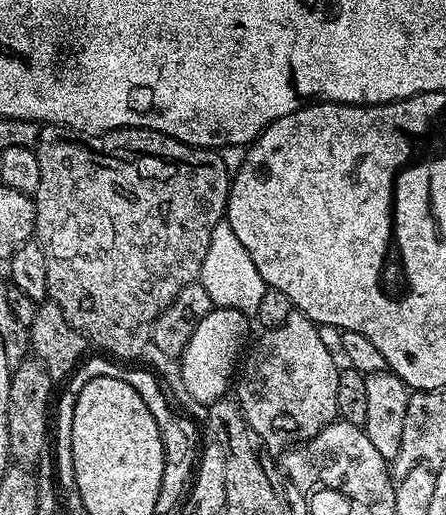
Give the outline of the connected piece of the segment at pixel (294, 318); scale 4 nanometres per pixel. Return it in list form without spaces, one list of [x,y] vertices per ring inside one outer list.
[[[295,310],[280,326],[267,328],[261,333],[262,337],[255,342],[250,357],[249,352],[245,357],[246,365],[245,360],[241,365],[240,375],[236,380],[236,399],[242,408],[244,418],[252,426],[252,430],[260,434],[260,438],[272,454],[281,454],[299,442],[311,440],[313,436],[320,434],[320,430],[324,430],[324,426],[339,419],[336,386],[340,364],[330,353],[328,346],[324,346],[318,330],[319,325],[308,319],[303,312]]]

